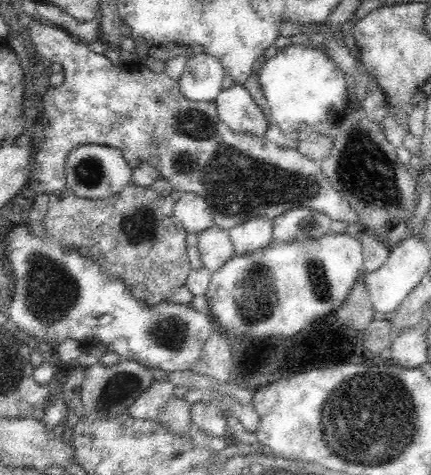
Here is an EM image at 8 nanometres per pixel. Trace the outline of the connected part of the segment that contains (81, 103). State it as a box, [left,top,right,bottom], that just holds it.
[27,17,359,230]

